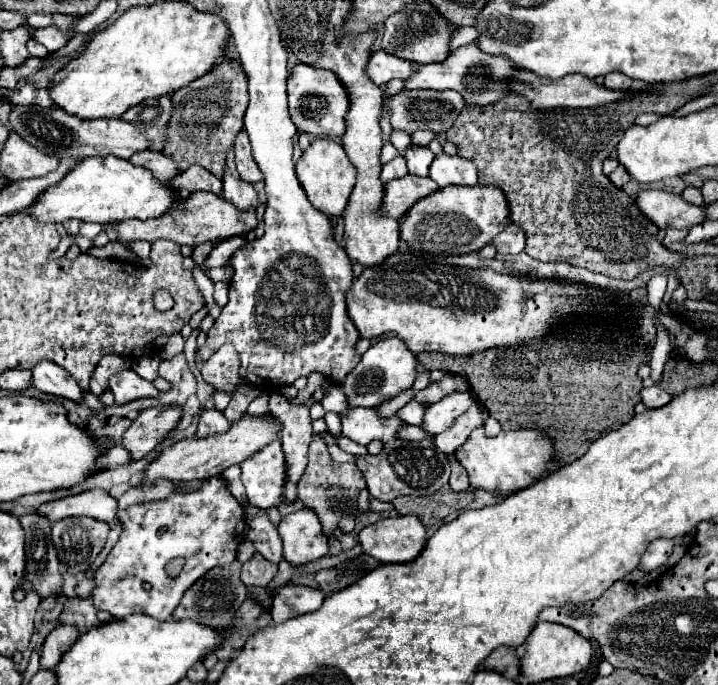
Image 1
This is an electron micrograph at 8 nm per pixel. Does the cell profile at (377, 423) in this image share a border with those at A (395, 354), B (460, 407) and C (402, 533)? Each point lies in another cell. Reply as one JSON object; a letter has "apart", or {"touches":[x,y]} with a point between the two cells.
{"A":{"touches":[361,406]},"B":"apart","C":"apart"}

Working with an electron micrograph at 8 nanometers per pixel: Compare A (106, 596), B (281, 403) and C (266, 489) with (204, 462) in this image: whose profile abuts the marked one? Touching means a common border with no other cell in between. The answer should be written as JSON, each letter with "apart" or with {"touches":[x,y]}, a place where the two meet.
{"A":{"touches":[211,476]},"B":{"touches":[280,422]},"C":{"touches":[259,449]}}

